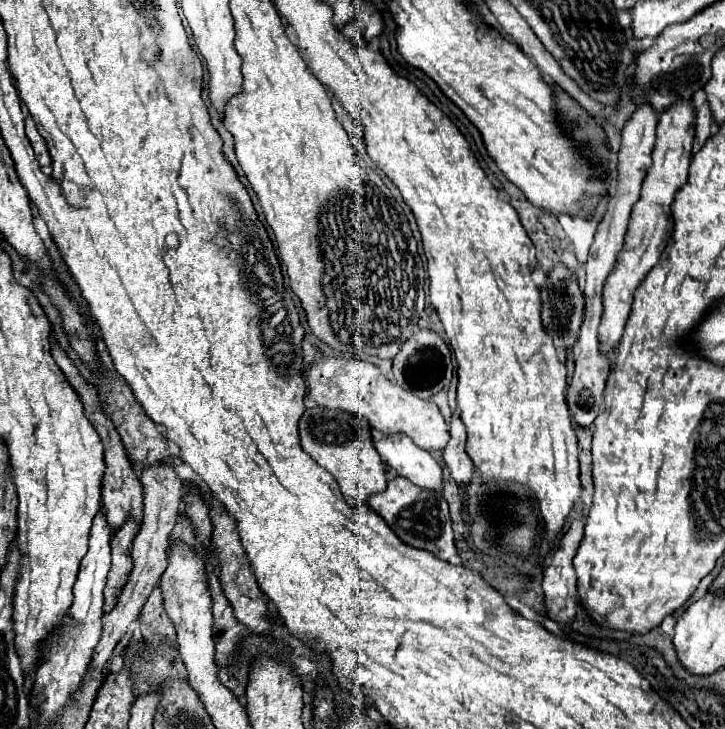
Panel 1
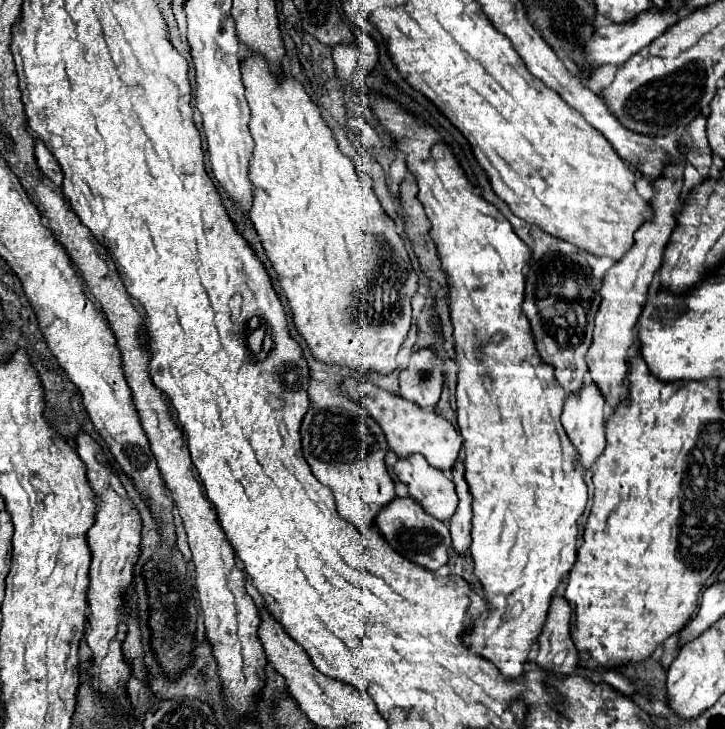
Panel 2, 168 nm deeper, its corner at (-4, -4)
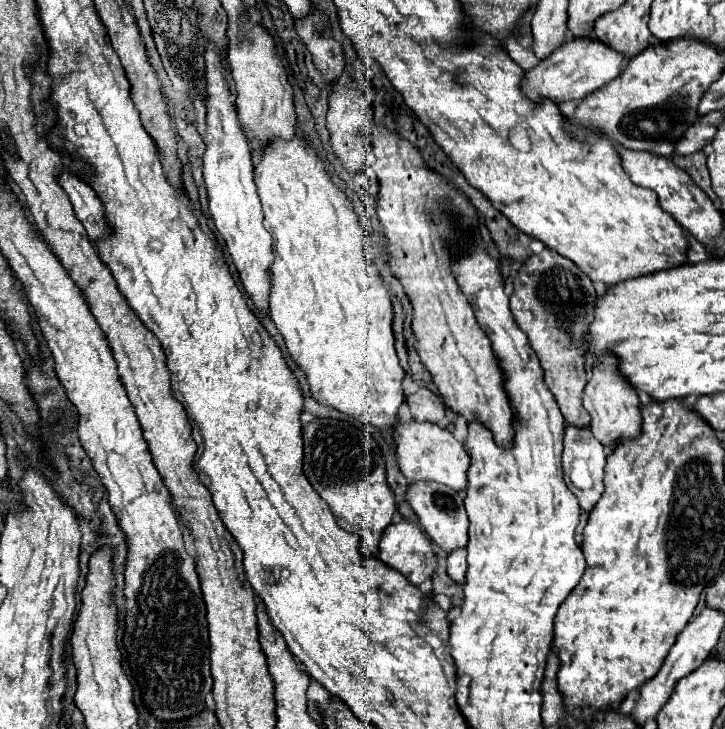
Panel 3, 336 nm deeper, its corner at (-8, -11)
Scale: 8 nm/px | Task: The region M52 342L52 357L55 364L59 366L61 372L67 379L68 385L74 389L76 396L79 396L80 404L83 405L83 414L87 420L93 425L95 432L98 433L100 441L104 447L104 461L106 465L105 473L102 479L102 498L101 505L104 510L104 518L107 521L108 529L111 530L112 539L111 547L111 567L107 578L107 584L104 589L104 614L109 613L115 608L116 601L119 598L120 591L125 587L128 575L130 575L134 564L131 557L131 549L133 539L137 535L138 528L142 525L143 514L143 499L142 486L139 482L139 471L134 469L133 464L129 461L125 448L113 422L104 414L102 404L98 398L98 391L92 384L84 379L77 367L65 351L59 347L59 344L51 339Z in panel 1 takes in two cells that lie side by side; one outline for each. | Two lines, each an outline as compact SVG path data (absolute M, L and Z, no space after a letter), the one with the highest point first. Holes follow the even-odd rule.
M51 339L52 342L52 357L55 364L59 366L61 372L67 379L68 385L74 389L76 396L79 396L80 404L83 405L83 414L87 420L93 425L95 432L98 433L100 441L104 447L104 461L106 465L105 473L102 479L102 498L101 505L104 510L104 518L107 521L108 529L112 534L118 533L122 525L126 521L132 520L138 527L142 525L143 514L143 499L142 499L142 486L139 482L139 471L134 469L133 464L129 461L125 448L113 422L104 414L102 404L98 398L98 391L92 384L84 379L80 374L77 367L65 351L59 347L59 344Z
M128 520L126 524L122 525L118 533L112 534L110 542L112 561L104 589L104 614L115 608L120 591L125 587L128 575L134 567L131 549L138 528L134 521Z

